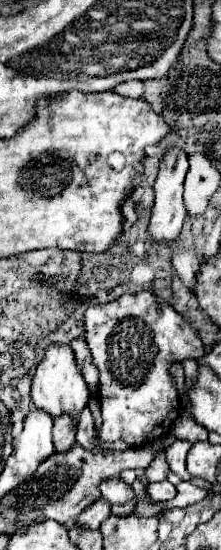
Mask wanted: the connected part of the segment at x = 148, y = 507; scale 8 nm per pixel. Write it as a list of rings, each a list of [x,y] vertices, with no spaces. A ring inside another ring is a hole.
[[[134,481],[132,489],[134,489],[134,493],[136,493],[136,507],[134,507],[132,515],[136,515],[136,517],[152,517],[152,515],[158,515],[160,511],[166,509],[162,503],[154,503],[154,501],[148,497],[148,493],[144,491],[144,487],[142,487],[140,481]]]

